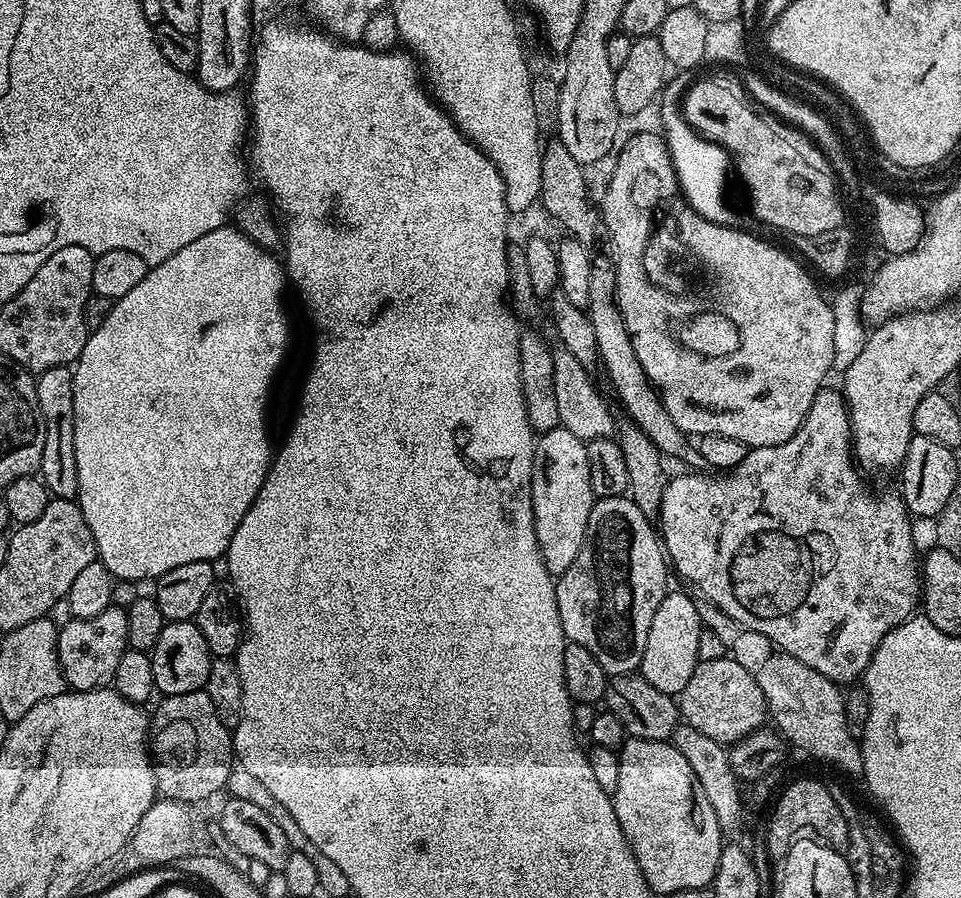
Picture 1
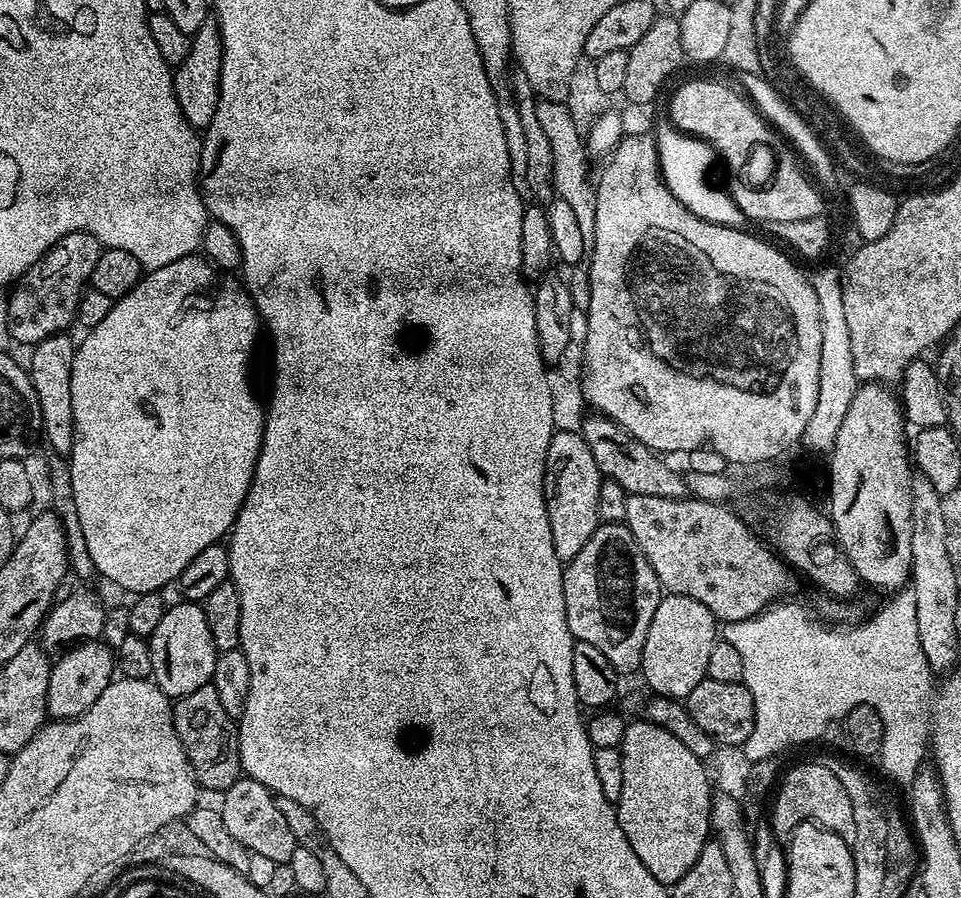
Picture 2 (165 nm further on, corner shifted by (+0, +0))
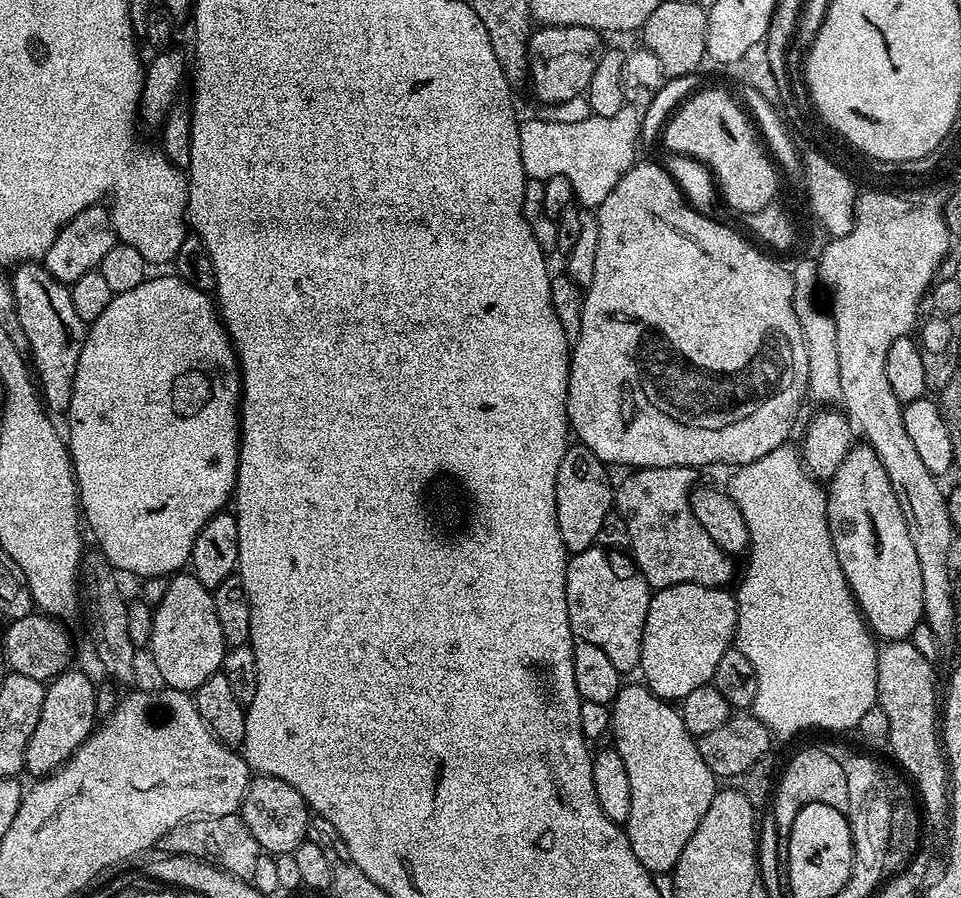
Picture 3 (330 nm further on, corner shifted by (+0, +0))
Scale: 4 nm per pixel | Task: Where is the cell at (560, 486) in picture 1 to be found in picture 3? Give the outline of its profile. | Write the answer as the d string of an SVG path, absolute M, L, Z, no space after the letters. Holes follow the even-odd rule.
M576 442L562 454L562 463L558 466L556 479L556 513L558 514L558 530L562 534L562 542L569 553L575 554L593 547L598 538L598 530L602 530L602 521L606 514L614 508L614 484L608 481L609 469L604 461L599 460L585 444Z

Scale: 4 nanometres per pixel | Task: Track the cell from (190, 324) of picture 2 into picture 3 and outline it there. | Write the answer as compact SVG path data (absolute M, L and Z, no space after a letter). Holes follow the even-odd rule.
M175 274L169 276L156 276L146 278L138 286L134 286L134 290L126 290L113 295L110 306L106 306L106 310L102 310L102 314L87 329L84 345L82 346L82 354L78 358L78 370L74 374L74 390L70 394L70 406L66 413L68 419L68 432L66 428L66 443L68 452L72 455L72 468L76 472L76 490L80 494L80 507L82 509L83 519L92 527L92 532L96 535L99 551L103 552L105 558L111 562L112 567L121 573L129 572L132 576L140 576L139 578L147 578L150 576L166 576L171 577L173 574L179 573L191 561L192 547L196 541L196 535L202 530L202 526L206 526L206 522L210 522L210 518L214 518L219 512L225 511L224 504L233 499L234 489L236 486L236 471L238 470L238 462L240 461L240 425L238 423L238 401L242 396L242 385L240 383L240 370L236 359L236 351L232 348L232 340L228 336L227 330L224 329L224 322L220 318L217 305L214 303L213 297L207 292L198 290L194 286L190 286L190 282L180 279Z

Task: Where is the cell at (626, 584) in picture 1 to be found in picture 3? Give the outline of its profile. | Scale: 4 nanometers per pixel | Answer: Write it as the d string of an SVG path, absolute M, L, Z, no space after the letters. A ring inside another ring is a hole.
M593 546L575 553L566 570L566 606L577 641L598 646L621 674L635 673L640 666L642 634L652 592L636 569L631 555L620 550Z

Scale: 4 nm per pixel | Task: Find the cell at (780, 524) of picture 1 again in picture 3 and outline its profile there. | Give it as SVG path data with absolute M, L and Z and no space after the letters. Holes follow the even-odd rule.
M637 468L627 473L621 484L614 488L614 508L626 522L630 530L630 555L636 562L636 569L646 578L649 589L669 588L675 584L697 584L719 588L731 585L733 557L723 552L702 530L702 522L694 518L688 501L684 480L673 468Z

